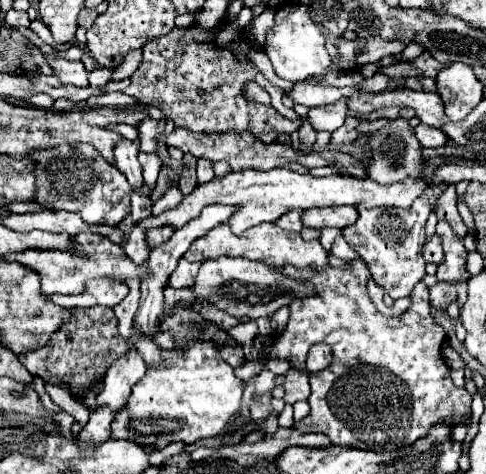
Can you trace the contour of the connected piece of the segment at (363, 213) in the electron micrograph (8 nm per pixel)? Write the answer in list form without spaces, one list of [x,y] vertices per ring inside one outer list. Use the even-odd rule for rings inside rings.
[[[427,183],[427,189],[421,197],[415,199],[411,209],[391,209],[391,207],[377,207],[367,209],[363,205],[357,207],[359,219],[345,227],[341,235],[345,241],[359,253],[359,257],[367,263],[375,283],[385,289],[385,293],[393,299],[411,295],[411,287],[419,283],[425,275],[425,259],[421,257],[421,249],[425,243],[425,223],[431,215],[437,197],[447,189],[447,183]]]

